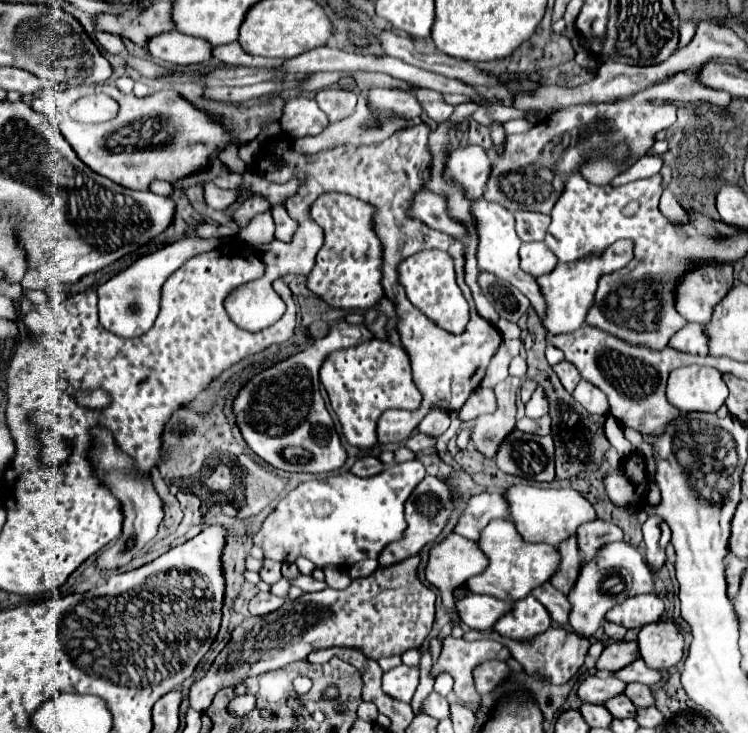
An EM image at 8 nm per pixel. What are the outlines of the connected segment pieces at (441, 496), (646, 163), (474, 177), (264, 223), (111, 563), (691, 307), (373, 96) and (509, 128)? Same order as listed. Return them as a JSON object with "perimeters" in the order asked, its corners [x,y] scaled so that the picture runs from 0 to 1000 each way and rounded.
{"perimeters":[[[[571,648],[557,664],[555,670],[549,673],[547,683],[541,686],[541,705],[544,705],[544,724],[541,724],[541,733],[536,738],[528,738],[525,744],[517,744],[515,746],[515,754],[509,754],[507,760],[507,768],[509,774],[520,774],[520,771],[528,771],[544,760],[552,760],[557,757],[571,741],[582,738],[587,733],[587,727],[592,724],[592,719],[598,716],[603,700],[608,694],[608,686],[606,686],[606,670],[600,667],[600,662],[584,651],[576,651]]],[[[865,209],[862,214],[857,214],[852,220],[852,225],[846,225],[846,231],[841,231],[841,236],[833,236],[833,239],[825,239],[817,252],[833,252],[833,250],[841,250],[841,247],[849,247],[849,244],[862,244],[862,241],[870,241],[876,236],[881,236],[886,228],[886,217],[881,211],[870,211]]],[[[640,198],[611,201],[598,222],[595,241],[622,258],[622,266],[638,271],[646,266],[651,255],[651,244],[656,239],[659,211],[656,206]]],[[[349,291],[336,299],[336,304],[320,315],[320,326],[333,332],[333,334],[352,334],[362,332],[365,323],[365,296],[362,291]]],[[[127,583],[124,596],[127,596],[127,607],[122,613],[122,629],[130,634],[130,645],[138,651],[138,656],[148,662],[151,675],[156,675],[156,681],[162,683],[164,703],[167,703],[162,733],[151,741],[151,746],[146,746],[140,754],[135,754],[127,763],[130,776],[140,779],[140,776],[159,776],[159,774],[172,771],[183,760],[183,754],[210,730],[210,719],[218,708],[218,694],[215,694],[218,686],[215,686],[210,670],[205,667],[205,659],[180,648],[175,623],[167,623],[156,613],[148,591],[140,583]]],[[[943,362],[943,367],[929,367],[905,394],[905,424],[918,438],[945,443],[951,438],[953,419],[975,400],[977,392],[977,362]]],[[[496,121],[493,124],[493,146],[507,151],[531,154],[541,162],[555,162],[566,154],[563,141],[555,135],[555,130],[536,124],[536,121]]],[[[686,162],[672,168],[672,172],[676,181],[702,181],[715,171],[702,162]]]]}

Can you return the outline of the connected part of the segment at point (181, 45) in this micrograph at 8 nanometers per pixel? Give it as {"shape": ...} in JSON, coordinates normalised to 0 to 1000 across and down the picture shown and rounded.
{"shape":[[[239,42],[215,45],[197,61],[207,80],[218,80],[234,89],[261,89],[285,80],[285,61],[269,50],[253,50]]]}

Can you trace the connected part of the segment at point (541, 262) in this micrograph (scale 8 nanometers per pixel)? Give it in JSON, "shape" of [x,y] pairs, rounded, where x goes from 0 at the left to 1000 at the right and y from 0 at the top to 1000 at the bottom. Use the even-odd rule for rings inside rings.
{"shape":[[[699,332],[694,340],[694,351],[697,351],[697,367],[713,378],[729,375],[745,362],[745,351],[739,351],[739,345],[731,340],[729,332],[718,332],[718,334]]]}

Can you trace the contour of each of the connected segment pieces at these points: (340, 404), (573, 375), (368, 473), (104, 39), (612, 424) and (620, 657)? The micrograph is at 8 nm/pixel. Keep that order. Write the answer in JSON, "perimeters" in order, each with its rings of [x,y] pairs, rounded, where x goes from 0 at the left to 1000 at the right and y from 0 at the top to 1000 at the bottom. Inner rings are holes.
{"perimeters":[[[[499,462],[467,476],[440,482],[429,498],[432,528],[440,539],[443,555],[456,577],[467,607],[496,613],[504,607],[504,574],[517,558],[557,558],[563,536],[557,536],[549,514],[549,501],[539,476],[509,462]]],[[[750,492],[750,495],[739,498],[739,506],[745,509],[745,514],[747,514],[747,520],[753,523],[753,528],[755,528],[761,536],[766,536],[769,525],[777,520],[777,512],[771,509],[769,498],[761,498],[758,492]]],[[[483,623],[475,629],[469,643],[475,648],[483,648],[483,651],[499,651],[499,648],[512,643],[512,632],[507,629],[507,623]]],[[[143,42],[130,45],[130,59],[146,72],[164,72],[167,70],[164,53],[159,48],[151,48],[151,45],[143,45]]],[[[811,566],[811,572],[809,572],[809,591],[811,591],[814,604],[828,615],[830,626],[836,626],[836,621],[841,621],[841,618],[846,618],[846,615],[849,615],[849,610],[836,599],[830,577],[828,577],[828,574],[822,574],[817,566]]],[[[822,874],[806,885],[795,910],[822,918],[822,915],[838,910],[841,905],[846,905],[852,896],[854,896],[852,874]]]]}

